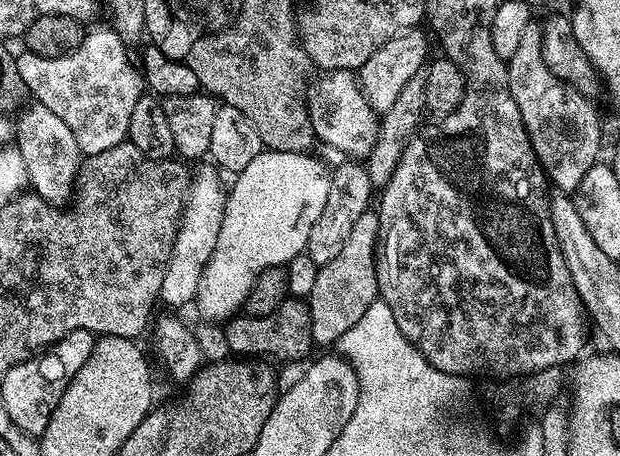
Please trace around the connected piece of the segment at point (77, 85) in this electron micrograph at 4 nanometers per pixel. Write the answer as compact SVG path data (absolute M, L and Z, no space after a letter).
M106 28L86 33L79 48L65 57L43 57L26 50L16 55L16 70L22 77L24 86L38 105L50 108L51 112L71 129L82 155L97 155L126 141L132 109L145 92L144 78L134 65L132 67L129 64L122 46L125 46L124 39L121 39L115 30Z

